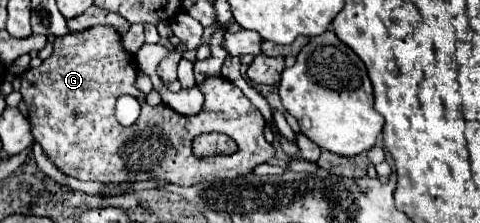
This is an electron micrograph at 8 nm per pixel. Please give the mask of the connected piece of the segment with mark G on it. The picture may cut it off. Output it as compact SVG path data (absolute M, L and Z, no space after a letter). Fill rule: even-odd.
M91 26L83 32L73 32L59 36L53 44L53 54L43 60L39 68L29 68L21 78L21 96L27 106L27 116L31 122L31 134L49 160L67 176L77 180L95 180L95 182L125 182L125 180L163 180L179 186L191 186L203 180L215 178L241 178L251 174L259 164L273 162L275 148L265 140L265 120L261 112L249 102L249 98L223 76L209 76L197 88L205 96L205 104L199 114L183 116L171 110L165 104L149 106L145 92L135 86L137 64L135 56L127 52L121 44L121 34L113 26ZM121 94L133 94L141 100L141 116L129 128L123 128L115 118L115 100ZM203 132L221 132L233 138L239 150L231 156L213 156L197 160L191 152L191 140Z

